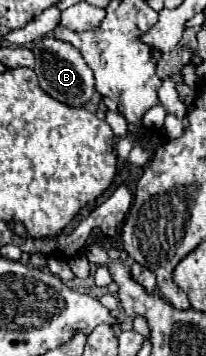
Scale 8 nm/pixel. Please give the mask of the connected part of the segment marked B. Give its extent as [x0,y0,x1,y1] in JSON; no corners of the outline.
[31,38,95,108]

